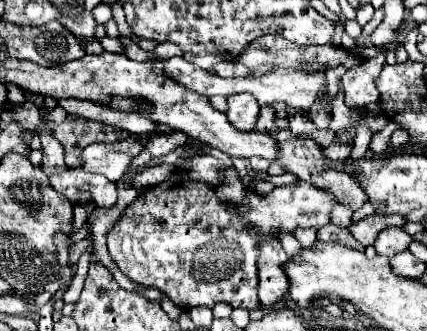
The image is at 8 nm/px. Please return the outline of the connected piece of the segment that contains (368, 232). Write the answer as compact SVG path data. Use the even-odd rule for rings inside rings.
M372 214L368 218L364 218L362 222L350 226L350 232L354 234L354 238L358 238L364 246L374 244L376 236L388 228L388 226L400 226L404 228L406 222L402 220L402 216L382 216L382 214Z

